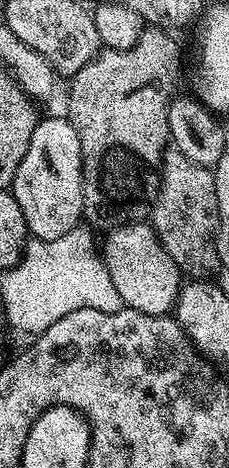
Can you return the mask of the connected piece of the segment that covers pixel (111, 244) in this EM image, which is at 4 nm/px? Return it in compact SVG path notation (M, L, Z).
M141 223L118 224L108 229L105 248L103 244L103 259L124 307L134 308L143 314L163 316L176 309L183 273L175 266L171 254L167 254L161 245L152 223Z

